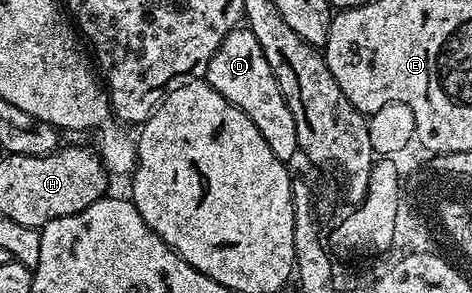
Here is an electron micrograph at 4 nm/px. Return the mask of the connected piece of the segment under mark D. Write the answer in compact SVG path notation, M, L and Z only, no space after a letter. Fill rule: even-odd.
M239 28L224 36L220 48L216 48L208 64L204 81L216 92L220 92L224 100L240 108L240 112L244 112L244 116L248 116L256 128L260 128L260 136L268 140L268 148L276 152L281 162L293 163L294 154L299 153L296 120L292 120L292 112L288 112L288 104L268 64L268 56L264 56L264 48L260 48L260 40L252 36L249 28Z

